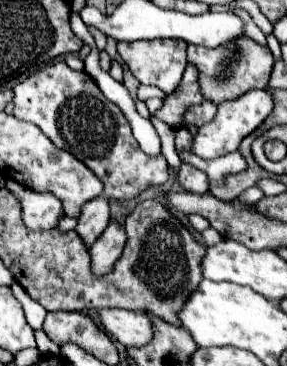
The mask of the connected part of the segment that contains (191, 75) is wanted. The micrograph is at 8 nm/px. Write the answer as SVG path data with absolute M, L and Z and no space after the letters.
M188 63L178 89L164 99L162 109L156 111L154 115L158 119L166 121L172 129L180 129L184 123L184 111L190 105L198 105L202 101L204 101L204 97L202 97L200 83L198 83L198 69Z

